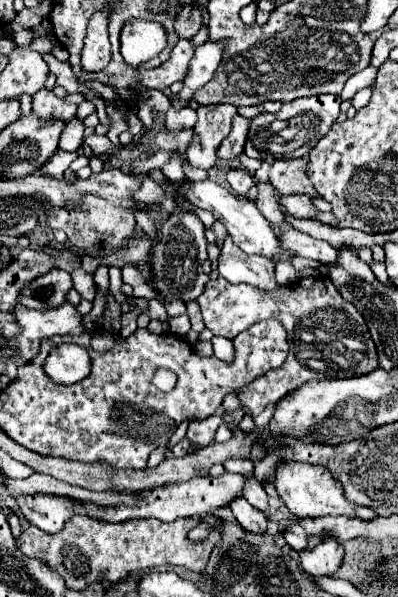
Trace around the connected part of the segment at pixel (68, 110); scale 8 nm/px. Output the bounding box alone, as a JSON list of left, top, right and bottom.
[32,89,76,121]

